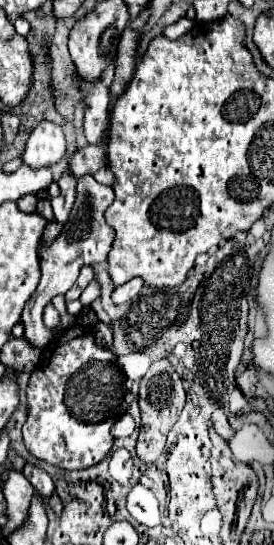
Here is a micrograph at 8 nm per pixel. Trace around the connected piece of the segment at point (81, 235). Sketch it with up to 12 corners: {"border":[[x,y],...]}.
{"border":[[78,180],[64,234],[40,248],[42,278],[20,322],[32,348],[54,338],[42,314],[86,264],[106,262],[114,190]]}

